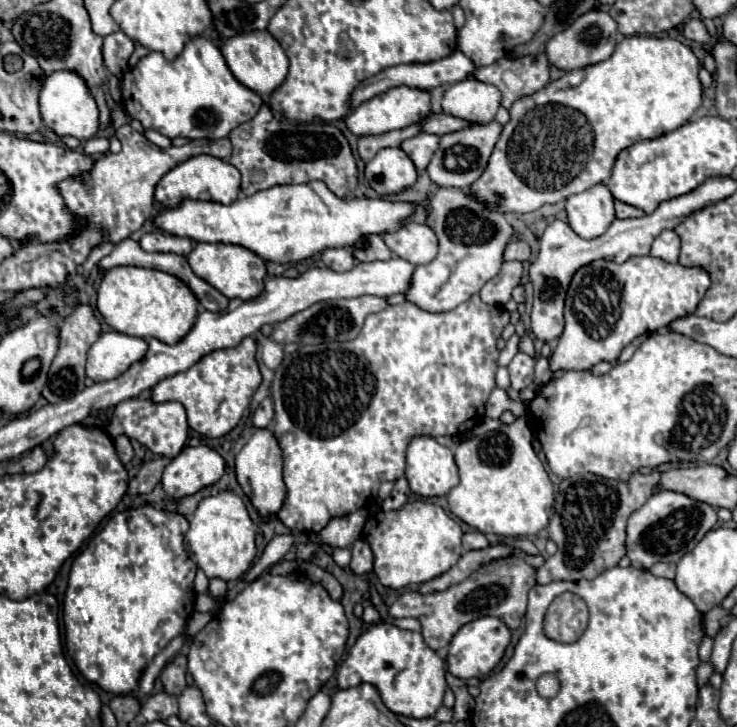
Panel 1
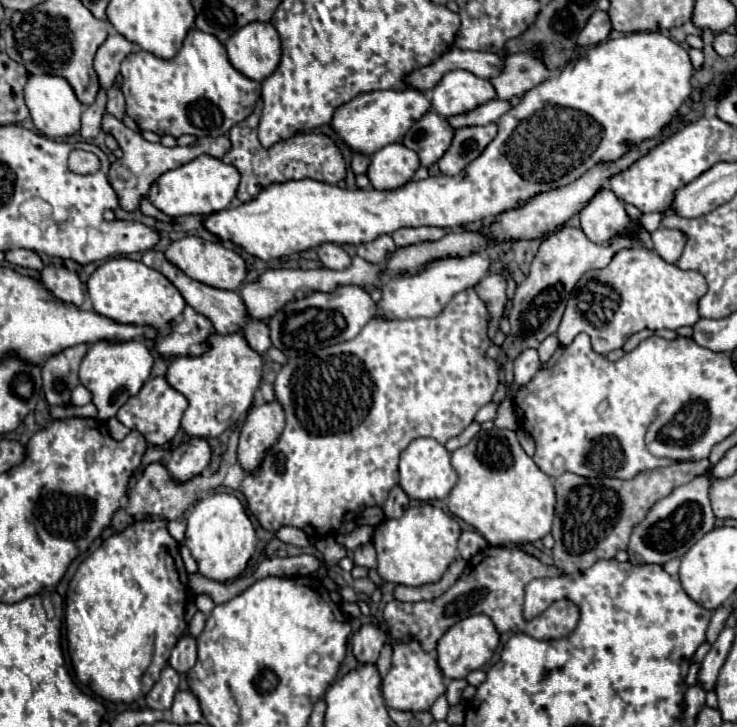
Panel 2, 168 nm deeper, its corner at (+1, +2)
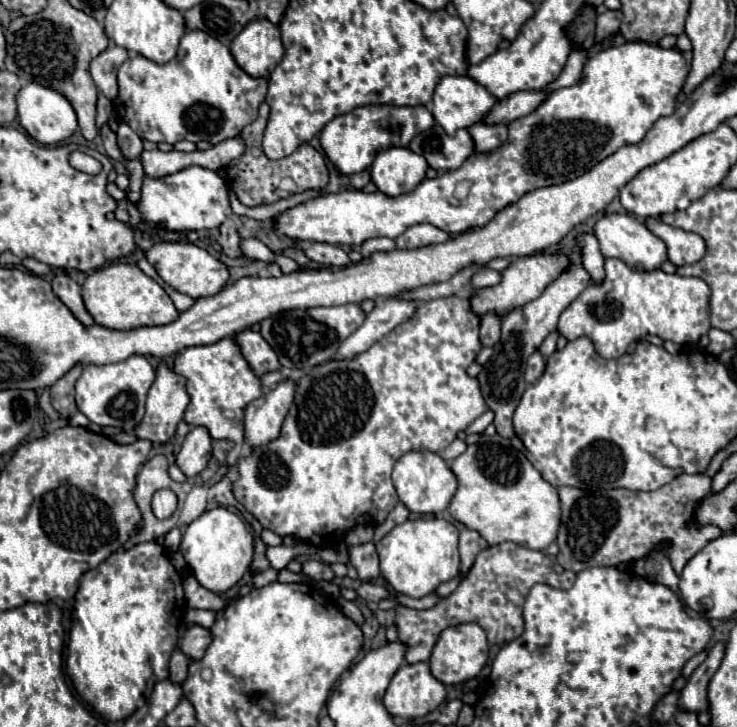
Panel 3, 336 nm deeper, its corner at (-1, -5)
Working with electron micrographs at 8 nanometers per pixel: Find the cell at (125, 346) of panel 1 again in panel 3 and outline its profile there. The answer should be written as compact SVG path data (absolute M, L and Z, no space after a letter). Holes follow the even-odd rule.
M130 356L128 360L106 366L86 364L82 376L76 382L78 410L84 412L88 420L98 426L118 426L130 430L144 416L146 394L154 378L156 378L156 370L144 356Z

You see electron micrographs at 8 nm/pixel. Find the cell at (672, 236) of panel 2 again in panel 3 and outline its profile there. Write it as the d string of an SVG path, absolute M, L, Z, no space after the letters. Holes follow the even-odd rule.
M648 218L646 226L666 244L668 248L668 260L674 266L682 266L686 262L698 262L704 252L706 252L706 244L698 234L668 226L664 222L660 222L658 218Z

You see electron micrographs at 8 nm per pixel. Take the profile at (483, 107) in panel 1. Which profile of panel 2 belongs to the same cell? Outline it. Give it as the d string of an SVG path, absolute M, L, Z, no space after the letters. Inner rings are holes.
M450 71L432 89L432 107L442 117L452 117L476 109L494 97L496 91L490 81L470 71Z

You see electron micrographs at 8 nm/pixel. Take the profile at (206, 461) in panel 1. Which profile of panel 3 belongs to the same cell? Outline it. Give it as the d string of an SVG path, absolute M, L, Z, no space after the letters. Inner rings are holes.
M196 426L186 434L182 442L182 450L176 456L176 464L188 478L192 478L206 468L210 456L212 456L210 434L206 428Z

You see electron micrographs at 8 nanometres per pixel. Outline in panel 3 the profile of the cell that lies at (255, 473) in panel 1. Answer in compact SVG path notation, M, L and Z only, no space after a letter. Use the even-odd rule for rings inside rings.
M284 380L276 388L268 390L262 398L248 404L244 416L244 438L250 448L264 446L280 436L280 428L290 410L292 398L294 382Z

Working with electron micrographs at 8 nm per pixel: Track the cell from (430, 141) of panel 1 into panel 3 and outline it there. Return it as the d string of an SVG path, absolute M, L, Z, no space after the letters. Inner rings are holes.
M434 124L426 132L414 136L408 148L424 156L428 166L434 170L456 170L474 152L468 130L460 130L456 136L448 136L440 124Z

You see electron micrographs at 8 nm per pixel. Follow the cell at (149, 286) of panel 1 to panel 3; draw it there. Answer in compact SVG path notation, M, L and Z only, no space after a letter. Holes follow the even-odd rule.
M118 262L118 264L110 264L94 270L82 284L82 298L94 322L114 330L132 330L140 326L164 326L180 316L174 302L164 292L164 288L156 280L146 276L136 264Z

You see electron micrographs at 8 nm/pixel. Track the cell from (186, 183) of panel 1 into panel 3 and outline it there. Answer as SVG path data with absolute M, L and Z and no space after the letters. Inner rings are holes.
M190 166L176 174L164 178L144 178L142 198L138 204L144 220L160 224L168 230L210 230L218 228L226 220L226 210L230 208L226 182L218 176L218 172Z

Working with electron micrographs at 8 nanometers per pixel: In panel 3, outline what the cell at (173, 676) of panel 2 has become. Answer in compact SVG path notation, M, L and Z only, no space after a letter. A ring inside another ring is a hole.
M180 648L174 650L170 660L170 680L172 684L182 684L188 674L188 658L180 652Z

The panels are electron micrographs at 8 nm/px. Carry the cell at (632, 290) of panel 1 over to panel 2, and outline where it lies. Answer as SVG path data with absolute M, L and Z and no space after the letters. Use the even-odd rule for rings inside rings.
M642 245L620 249L604 269L582 275L556 335L562 345L570 345L578 333L588 333L592 349L606 355L620 349L628 335L642 329L676 331L678 327L692 327L700 319L698 301L706 291L706 279L696 271L682 271Z

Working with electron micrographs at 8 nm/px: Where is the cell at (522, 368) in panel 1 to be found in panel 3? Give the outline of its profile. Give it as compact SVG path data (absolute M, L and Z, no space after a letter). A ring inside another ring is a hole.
M534 352L530 358L528 358L528 368L526 368L526 382L528 384L532 384L532 382L536 382L540 376L542 376L542 372L544 372L544 358L540 356L540 352Z

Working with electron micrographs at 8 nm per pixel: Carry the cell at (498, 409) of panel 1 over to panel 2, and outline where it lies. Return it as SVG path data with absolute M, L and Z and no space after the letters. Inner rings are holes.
M489 402L484 407L480 408L475 416L475 421L483 423L486 421L494 420L498 410L499 403Z

